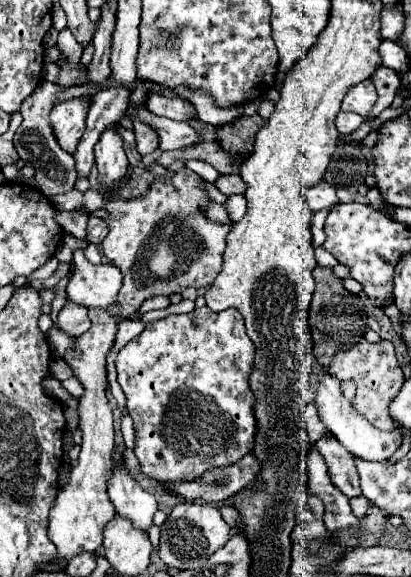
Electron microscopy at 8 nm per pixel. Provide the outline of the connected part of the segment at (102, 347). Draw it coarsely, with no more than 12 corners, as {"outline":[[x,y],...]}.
{"outline":[[119,321],[91,327],[63,361],[83,385],[79,461],[49,511],[55,559],[99,551],[115,517],[107,353]]}

